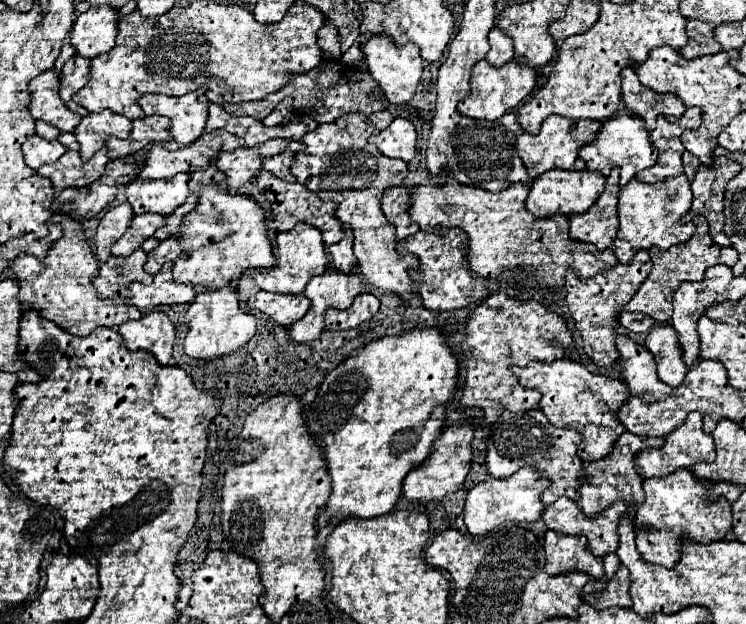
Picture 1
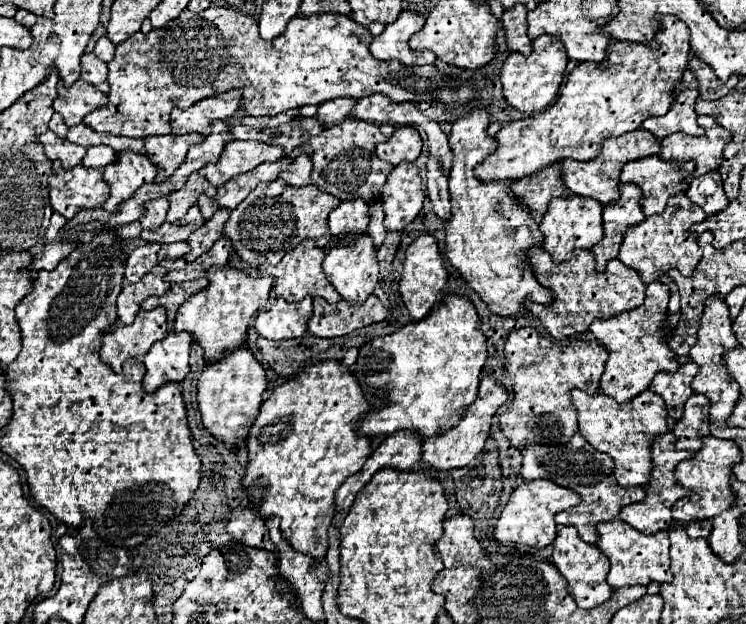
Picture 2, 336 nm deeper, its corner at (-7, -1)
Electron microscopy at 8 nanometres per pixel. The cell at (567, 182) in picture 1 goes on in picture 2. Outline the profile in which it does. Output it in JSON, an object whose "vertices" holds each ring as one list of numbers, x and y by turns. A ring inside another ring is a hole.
{"vertices":[[574,194,566,198,552,198,540,222,540,230,544,234,544,250,554,256,554,262,564,262,572,256,574,248,592,248,604,236,602,204,592,198,580,198]]}

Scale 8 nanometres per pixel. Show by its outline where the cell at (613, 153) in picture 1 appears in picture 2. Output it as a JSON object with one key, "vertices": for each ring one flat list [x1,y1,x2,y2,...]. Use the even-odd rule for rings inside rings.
{"vertices":[[646,156,634,162,626,162,622,172,620,172,620,182,632,182,636,186,640,186,642,190,642,210,644,216,652,216,652,214,662,214,666,200,672,194,684,192,686,186,682,184,682,178,686,178,690,172,694,170,692,162,678,162,678,160,662,160,660,156]]}

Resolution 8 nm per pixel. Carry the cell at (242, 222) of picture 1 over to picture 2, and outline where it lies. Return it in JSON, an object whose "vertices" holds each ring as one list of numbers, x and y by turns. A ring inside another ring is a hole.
{"vertices":[[232,264,212,266,210,270,206,270,204,276,208,278,208,286,204,290,196,292,194,296,190,296,178,308,174,330,190,332,202,346,204,358,208,362,214,362,222,356,222,352,244,344,248,322,256,312,266,308,268,292,270,292,270,286,274,284,274,280,270,276,252,278,244,270,234,268]]}

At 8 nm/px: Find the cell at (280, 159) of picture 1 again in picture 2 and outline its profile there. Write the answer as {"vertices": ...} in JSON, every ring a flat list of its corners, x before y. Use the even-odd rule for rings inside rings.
{"vertices":[[302,154,302,156,298,156,296,160,290,162,288,170,284,170,284,172,280,174,280,178,282,178,286,184,296,186,296,188,308,186,308,184,310,184,310,170,312,170,312,160,310,160,306,154]]}

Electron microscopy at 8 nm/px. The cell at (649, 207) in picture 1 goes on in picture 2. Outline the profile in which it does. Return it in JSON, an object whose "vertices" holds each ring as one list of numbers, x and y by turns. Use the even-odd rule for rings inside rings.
{"vertices":[[684,192,670,196,664,214,648,216,648,218,644,218,644,222,630,226,626,230,618,258,626,266,634,268,640,274,640,280,644,284,660,278,670,268,680,270,682,276,690,276,702,258,702,250,700,250,696,238,690,236,690,224,704,220,704,216,706,216,706,212,698,204,694,204]]}

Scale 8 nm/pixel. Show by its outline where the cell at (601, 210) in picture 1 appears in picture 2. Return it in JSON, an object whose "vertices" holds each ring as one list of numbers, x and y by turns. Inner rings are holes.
{"vertices":[[620,184,620,198,604,206,604,238,592,248,596,268,604,270,606,262,618,256,624,232,628,226,644,220,640,208,640,188,636,184]]}

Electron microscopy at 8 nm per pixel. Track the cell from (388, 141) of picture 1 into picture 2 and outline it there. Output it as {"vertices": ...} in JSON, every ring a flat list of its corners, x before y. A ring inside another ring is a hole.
{"vertices":[[414,126,396,128,392,138,376,146,378,158,394,166,400,162,414,162,420,156,420,150,422,150,422,138]]}

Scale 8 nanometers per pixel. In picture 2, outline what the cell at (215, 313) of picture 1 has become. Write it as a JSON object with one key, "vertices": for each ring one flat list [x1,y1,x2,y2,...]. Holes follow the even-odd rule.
{"vertices":[[238,346,222,354,220,360,206,366,198,378,198,406,204,426,226,446,238,446,258,416,262,394,266,390,266,372,248,346]]}

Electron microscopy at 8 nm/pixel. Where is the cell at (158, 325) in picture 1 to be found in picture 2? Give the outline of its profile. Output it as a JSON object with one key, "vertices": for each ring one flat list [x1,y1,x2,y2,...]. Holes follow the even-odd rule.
{"vertices":[[170,332,164,340,152,344,148,354,144,354,144,390,152,392,164,382,182,382,186,378,186,374,190,372,190,342,192,336,188,332]]}

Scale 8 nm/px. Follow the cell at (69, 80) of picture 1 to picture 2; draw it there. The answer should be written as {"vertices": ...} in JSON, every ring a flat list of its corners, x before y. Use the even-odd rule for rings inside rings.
{"vertices":[[84,54,84,58,82,58,82,80,96,86,96,84,106,82,106,74,108,74,108,68,102,60,96,58,96,54]]}

